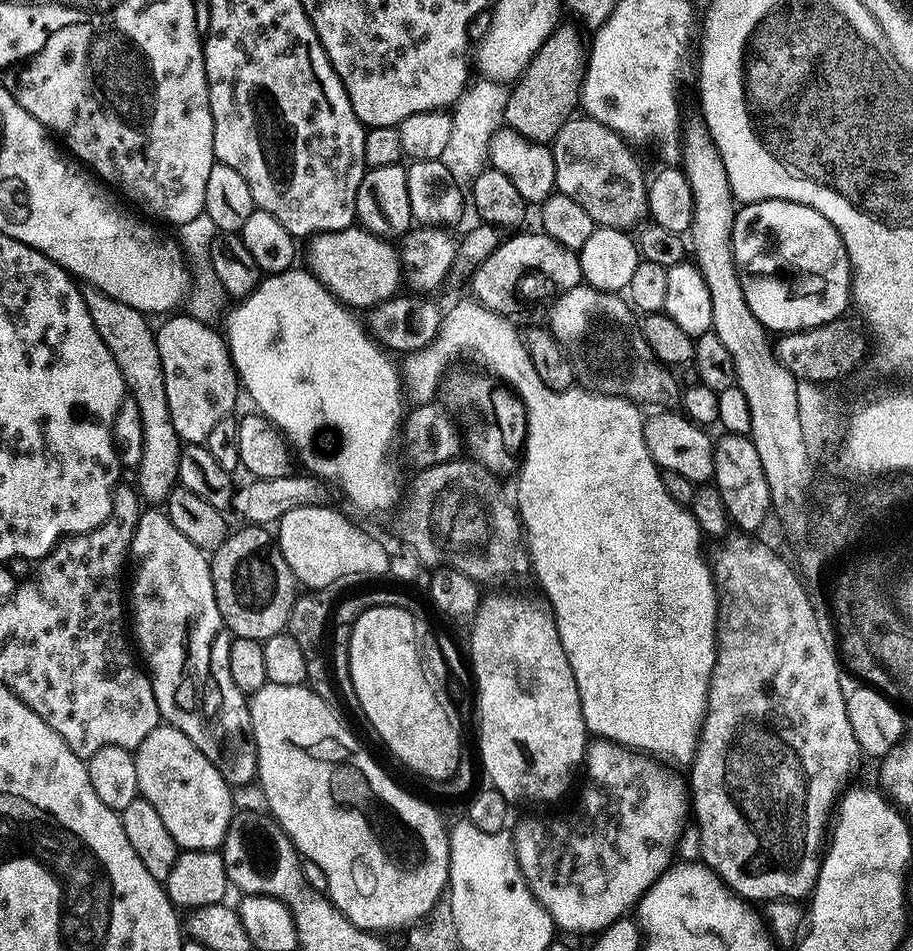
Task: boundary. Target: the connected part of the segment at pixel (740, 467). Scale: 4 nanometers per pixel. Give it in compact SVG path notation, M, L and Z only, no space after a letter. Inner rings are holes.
M731 434L721 435L721 440L715 441L715 470L714 483L722 494L722 502L726 502L729 521L736 524L741 533L756 534L760 527L770 520L773 511L773 499L770 494L770 486L766 482L766 470L762 470L762 458L758 458L758 450L754 450L754 442L748 436L734 436Z

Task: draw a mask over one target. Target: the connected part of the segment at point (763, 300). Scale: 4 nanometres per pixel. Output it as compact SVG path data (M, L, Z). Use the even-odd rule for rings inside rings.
M789 200L744 204L732 227L732 253L746 302L769 333L821 327L849 311L854 273L848 251L833 224L810 206Z

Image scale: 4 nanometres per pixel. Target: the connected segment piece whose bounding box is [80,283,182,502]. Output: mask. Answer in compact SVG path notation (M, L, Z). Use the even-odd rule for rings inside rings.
M85 283L80 288L80 293L86 302L86 310L90 310L90 318L94 318L94 326L122 370L124 387L130 393L130 399L135 402L142 414L144 450L138 469L139 495L145 501L152 500L148 502L167 501L169 493L178 484L178 462L182 441L174 430L170 418L170 410L166 402L166 382L158 358L153 325L148 325L149 317L145 313L139 312L134 306L126 306L126 302L118 298L110 298L110 294L106 294L93 284Z

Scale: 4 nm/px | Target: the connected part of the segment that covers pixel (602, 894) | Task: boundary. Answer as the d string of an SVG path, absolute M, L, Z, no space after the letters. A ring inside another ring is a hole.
M599 738L593 739L588 745L586 753L586 772L588 768L588 776L590 784L597 787L600 792L604 792L604 800L612 800L612 820L604 820L604 828L588 828L588 832L564 832L564 828L556 828L556 832L544 832L544 828L536 828L536 832L514 832L514 847L516 857L520 862L520 869L524 871L524 876L528 880L528 885L532 888L532 893L536 895L544 909L552 916L552 923L557 929L565 928L568 932L592 932L591 934L599 933L601 930L608 927L619 919L621 907L628 908L635 905L636 893L642 892L640 888L645 888L644 884L650 887L648 880L654 883L652 876L659 878L663 872L667 872L669 867L664 860L669 864L673 863L674 856L668 853L668 848L677 851L677 848L672 845L672 836L682 836L684 824L684 808L686 812L686 796L680 792L676 792L676 784L663 772L662 769L655 766L655 761L648 759L645 755L633 752L629 748L623 748L620 744L613 744L610 740L602 740Z

